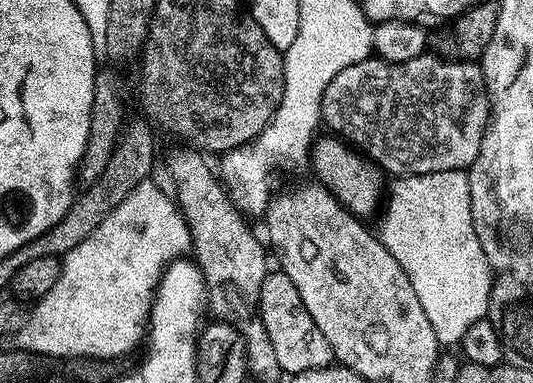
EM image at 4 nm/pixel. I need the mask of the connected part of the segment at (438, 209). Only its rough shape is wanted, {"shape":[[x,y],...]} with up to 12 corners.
{"shape":[[467,171],[398,180],[381,230],[440,344],[491,303]]}

